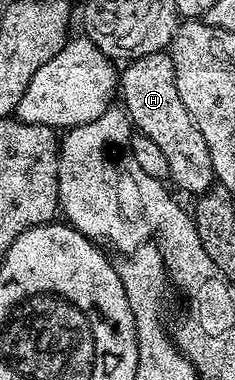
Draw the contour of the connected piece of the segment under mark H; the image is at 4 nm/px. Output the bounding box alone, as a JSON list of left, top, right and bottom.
[118,52,216,195]

